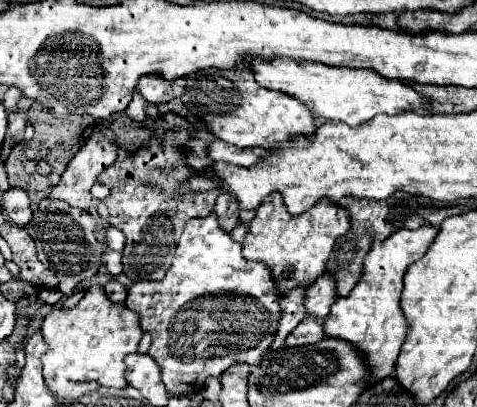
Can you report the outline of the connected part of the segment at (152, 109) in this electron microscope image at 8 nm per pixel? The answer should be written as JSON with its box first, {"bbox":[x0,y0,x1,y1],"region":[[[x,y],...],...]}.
{"bbox":[126,90,160,122],"region":[[[136,90],[134,96],[132,96],[132,102],[130,102],[128,108],[126,108],[126,114],[128,114],[132,120],[142,122],[144,116],[154,116],[154,118],[156,118],[156,116],[160,114],[160,106],[148,104],[146,100],[142,100],[142,94]]]}

